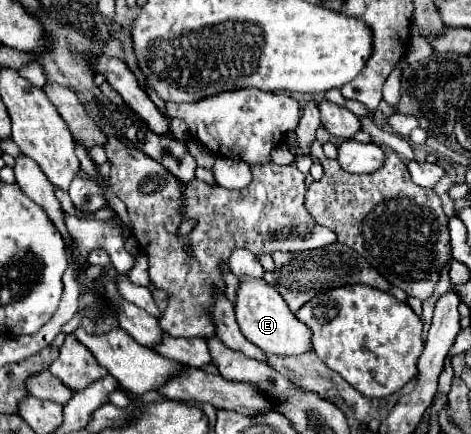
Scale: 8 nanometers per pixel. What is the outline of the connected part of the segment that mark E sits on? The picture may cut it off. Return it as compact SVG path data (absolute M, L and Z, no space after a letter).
M243 280L237 290L237 304L235 304L235 316L241 326L243 336L259 346L265 354L275 356L301 356L309 350L313 350L311 342L311 330L295 318L295 314L287 308L281 294L269 286L265 280Z

